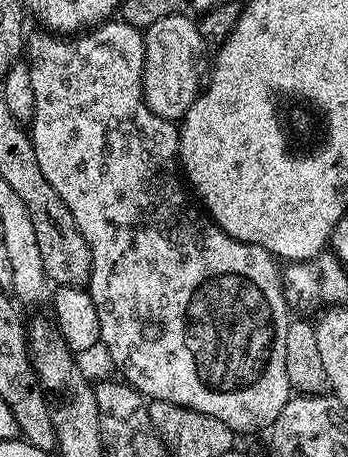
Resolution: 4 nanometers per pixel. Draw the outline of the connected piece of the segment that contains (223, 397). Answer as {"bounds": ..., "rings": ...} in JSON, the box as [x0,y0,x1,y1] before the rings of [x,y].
{"bounds":[25,20,293,432],"rings":[[[107,20],[75,37],[56,36],[51,32],[30,35],[25,50],[30,58],[33,80],[33,116],[29,123],[31,143],[45,172],[45,180],[53,184],[57,196],[69,208],[81,236],[91,250],[91,299],[97,308],[99,336],[102,345],[107,345],[107,354],[123,366],[122,377],[127,385],[134,386],[144,399],[157,402],[172,402],[202,414],[221,420],[236,432],[242,430],[266,431],[281,416],[281,408],[293,396],[289,376],[285,372],[285,332],[288,295],[285,293],[285,278],[280,263],[274,254],[252,242],[242,242],[229,236],[194,201],[187,199],[188,187],[181,177],[181,166],[177,161],[179,152],[179,131],[174,121],[154,114],[143,98],[143,61],[145,60],[144,31],[122,20]]]}

